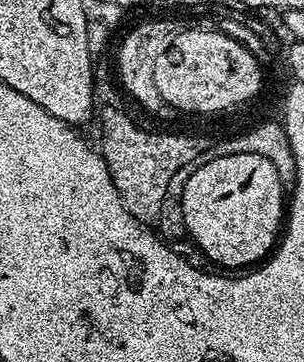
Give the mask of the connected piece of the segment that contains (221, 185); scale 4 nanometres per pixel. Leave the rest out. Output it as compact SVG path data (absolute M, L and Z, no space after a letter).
M234 153L226 157L218 157L217 159L206 161L205 164L193 169L189 180L186 181L185 188L182 189L181 207L182 217L184 218L184 230L187 238L199 247L208 263L216 263L221 269L228 269L227 267L248 269L267 259L273 248L277 246L278 236L281 234L282 224L286 219L286 193L278 181L278 173L274 169L274 165L270 165L270 161L266 161L266 157L258 157L258 153Z

